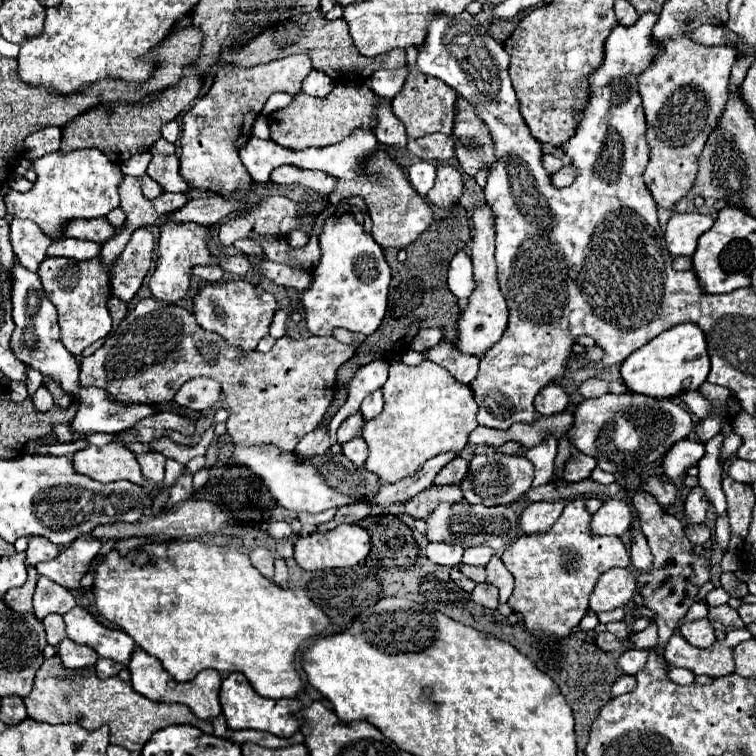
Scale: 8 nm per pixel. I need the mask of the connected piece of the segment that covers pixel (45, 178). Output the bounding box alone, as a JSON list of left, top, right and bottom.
[5,148,123,240]

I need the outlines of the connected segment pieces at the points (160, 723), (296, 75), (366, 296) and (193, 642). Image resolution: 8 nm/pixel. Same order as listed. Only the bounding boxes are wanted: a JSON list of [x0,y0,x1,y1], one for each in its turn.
[[25,656,213,750],[181,54,313,198],[303,212,391,336],[93,540,329,698]]

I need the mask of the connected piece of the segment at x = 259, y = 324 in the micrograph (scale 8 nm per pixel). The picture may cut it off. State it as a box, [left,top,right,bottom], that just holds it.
[193,280,277,352]

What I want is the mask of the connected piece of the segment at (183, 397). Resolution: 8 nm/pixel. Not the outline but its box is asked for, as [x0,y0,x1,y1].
[175,378,221,412]

